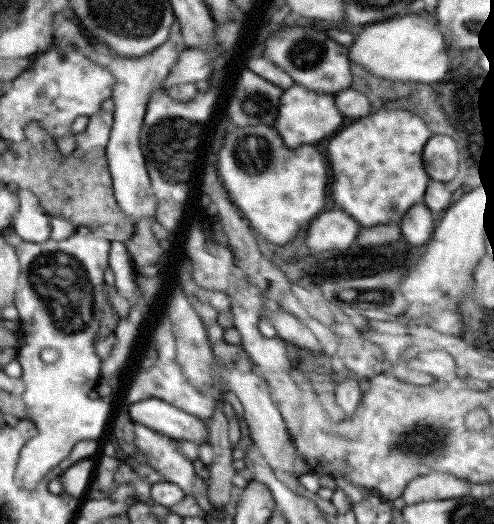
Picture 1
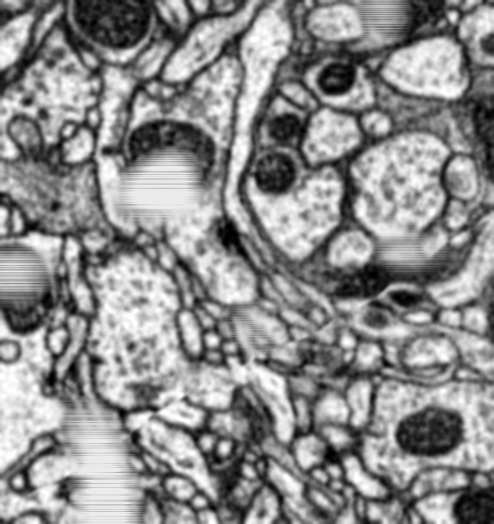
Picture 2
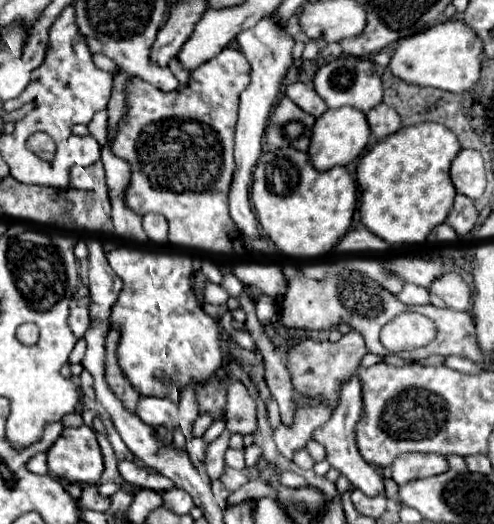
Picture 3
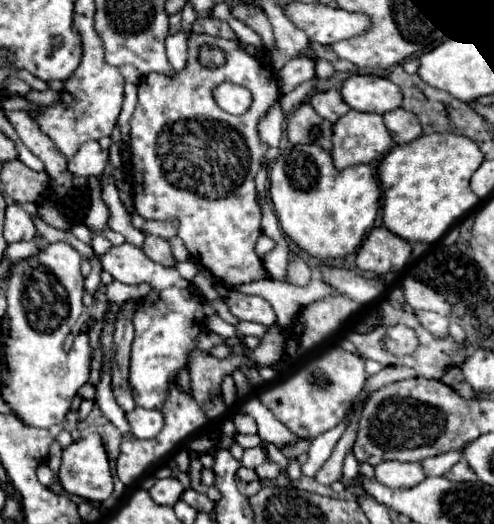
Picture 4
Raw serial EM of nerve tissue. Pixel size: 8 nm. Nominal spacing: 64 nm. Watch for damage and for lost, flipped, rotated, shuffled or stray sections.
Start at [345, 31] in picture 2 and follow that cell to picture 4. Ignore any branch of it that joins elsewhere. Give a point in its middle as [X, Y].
[324, 25]

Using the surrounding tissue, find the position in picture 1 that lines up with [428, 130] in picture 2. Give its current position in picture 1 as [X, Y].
[408, 109]

